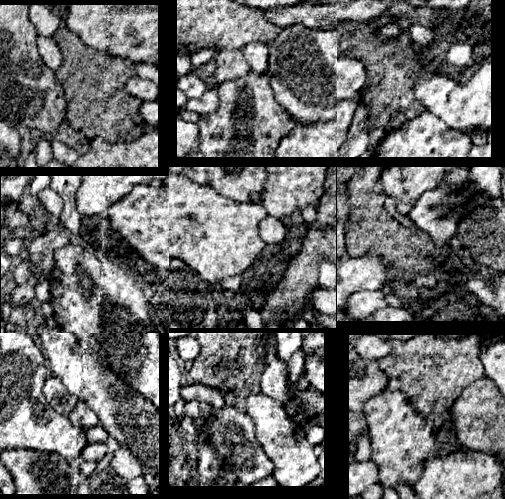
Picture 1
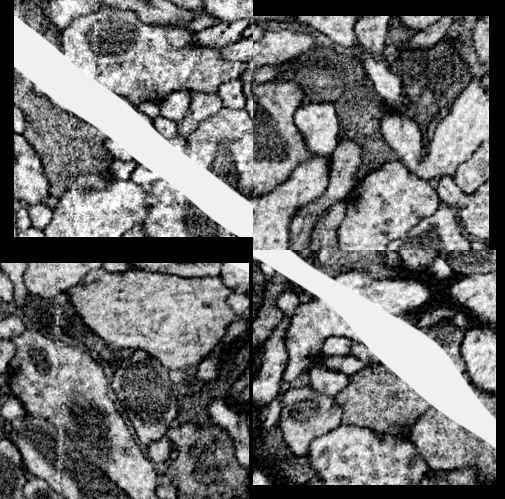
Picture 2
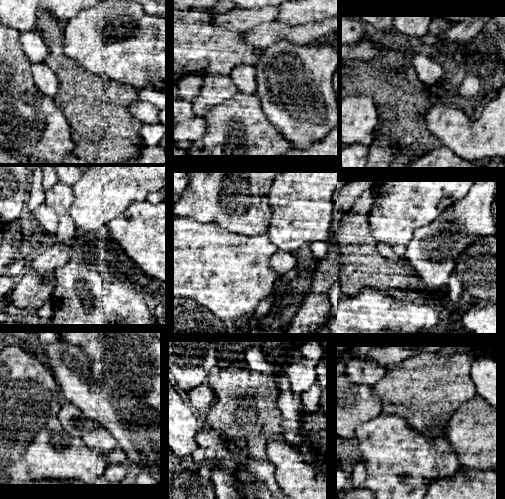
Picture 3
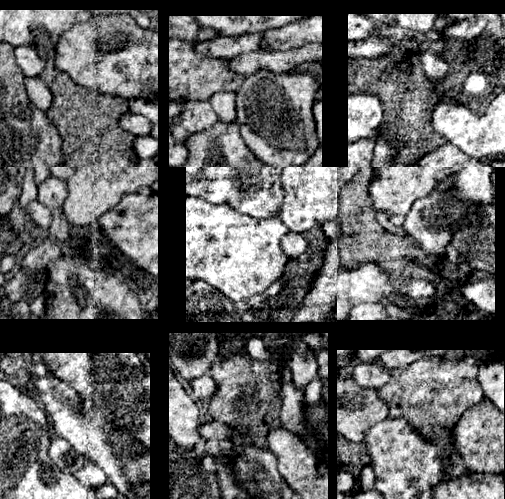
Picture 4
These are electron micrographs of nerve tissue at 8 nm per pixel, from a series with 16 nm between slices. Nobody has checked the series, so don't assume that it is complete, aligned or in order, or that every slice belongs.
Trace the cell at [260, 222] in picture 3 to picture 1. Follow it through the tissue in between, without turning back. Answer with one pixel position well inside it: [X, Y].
[238, 143]

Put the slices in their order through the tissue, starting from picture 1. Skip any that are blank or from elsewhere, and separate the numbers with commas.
1, 4, 3, 2

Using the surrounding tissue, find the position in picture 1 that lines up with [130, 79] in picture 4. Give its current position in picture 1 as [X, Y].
[141, 43]

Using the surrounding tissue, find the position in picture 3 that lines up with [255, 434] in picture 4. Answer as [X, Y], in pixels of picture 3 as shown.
[253, 444]

